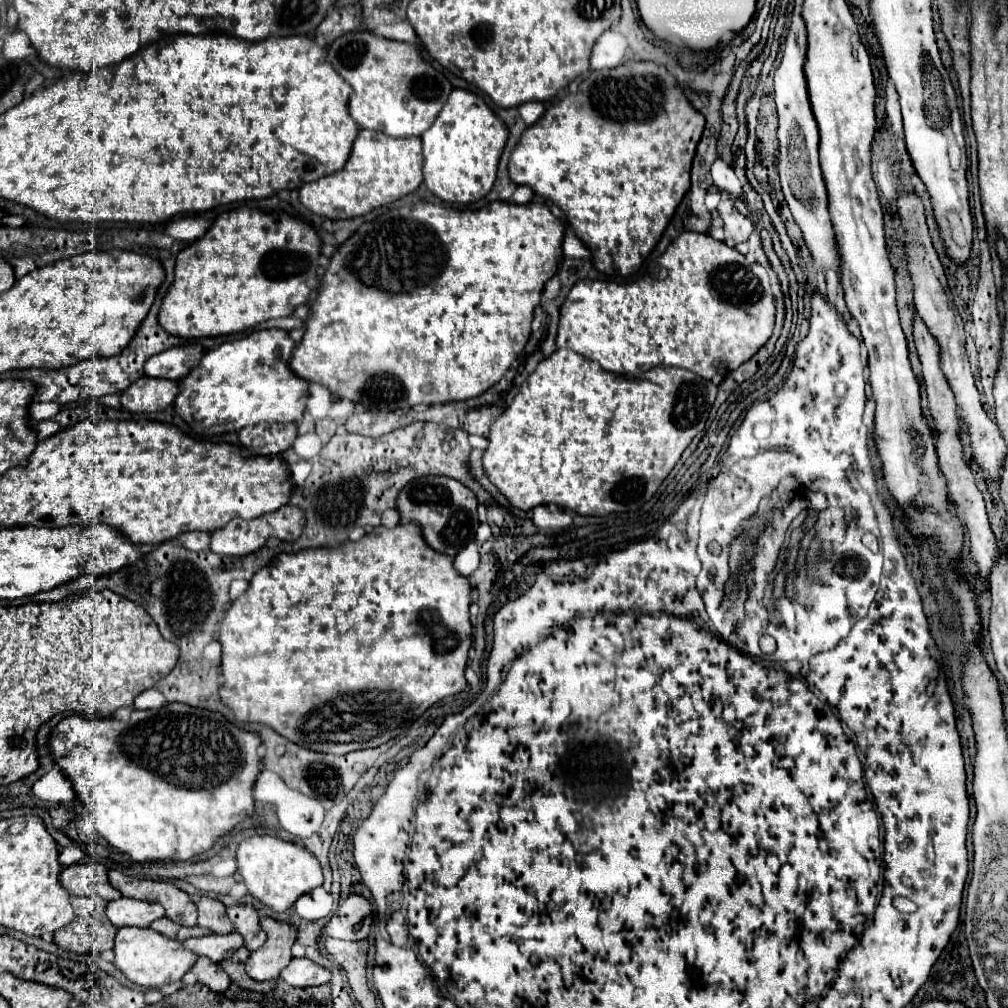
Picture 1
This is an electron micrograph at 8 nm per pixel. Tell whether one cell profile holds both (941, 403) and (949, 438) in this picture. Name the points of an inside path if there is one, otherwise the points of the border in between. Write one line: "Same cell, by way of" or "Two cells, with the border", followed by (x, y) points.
Same cell, by way of (948, 421)

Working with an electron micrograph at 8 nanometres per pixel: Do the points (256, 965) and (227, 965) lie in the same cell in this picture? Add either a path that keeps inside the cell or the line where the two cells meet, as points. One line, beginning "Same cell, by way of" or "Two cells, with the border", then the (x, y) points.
Two cells, with the border (251, 951), (249, 959), (245, 962), (246, 973), (257, 982), (277, 980)

